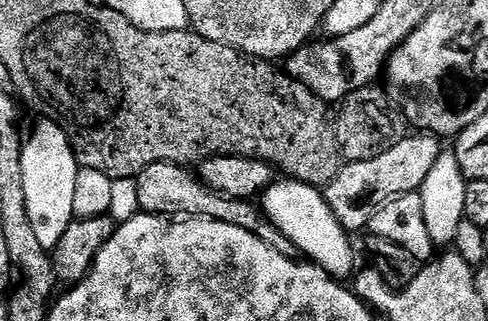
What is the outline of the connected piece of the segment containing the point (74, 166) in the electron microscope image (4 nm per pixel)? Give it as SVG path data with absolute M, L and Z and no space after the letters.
M48 119L41 122L26 138L23 151L23 187L27 198L27 213L39 243L48 250L58 245L64 231L75 219L75 180L80 169L69 136L61 125Z

